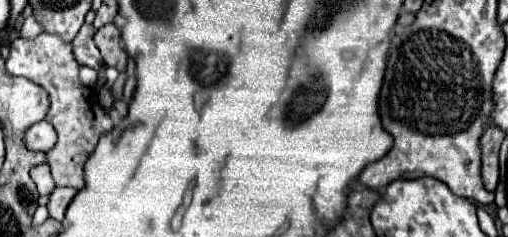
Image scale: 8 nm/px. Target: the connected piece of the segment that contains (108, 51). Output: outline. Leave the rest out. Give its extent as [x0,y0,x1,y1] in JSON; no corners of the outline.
[95,22,127,72]

